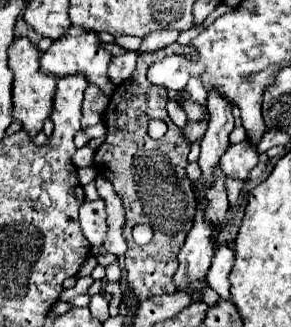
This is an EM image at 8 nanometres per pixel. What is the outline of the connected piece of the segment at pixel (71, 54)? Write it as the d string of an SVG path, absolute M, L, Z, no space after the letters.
M85 33L81 37L73 37L73 35L63 35L61 39L53 41L53 45L41 55L39 59L39 69L45 75L55 75L55 77L67 77L67 75L75 75L75 73L83 73L87 77L89 85L99 87L99 91L105 97L111 97L115 85L111 83L111 79L107 77L107 65L111 61L111 53L103 51L99 47L99 37L95 33Z

